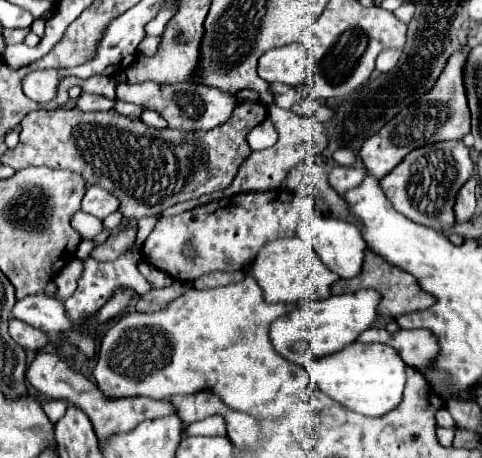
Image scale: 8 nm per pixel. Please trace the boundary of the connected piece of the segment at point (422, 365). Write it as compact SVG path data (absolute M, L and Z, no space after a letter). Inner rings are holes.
M380 327L366 329L358 341L362 343L384 343L398 351L402 361L428 377L434 369L434 357L438 357L438 337L426 329L398 329L394 335Z

